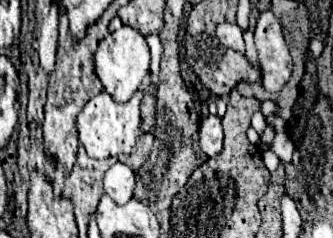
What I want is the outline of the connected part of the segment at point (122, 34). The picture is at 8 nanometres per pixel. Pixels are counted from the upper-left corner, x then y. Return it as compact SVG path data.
M124 25L122 29L118 29L114 33L108 33L98 43L98 49L94 55L96 75L98 75L104 91L108 95L112 95L112 99L116 103L126 103L132 97L132 93L140 87L142 79L148 75L148 65L150 65L150 51L148 51L146 39L128 25Z

